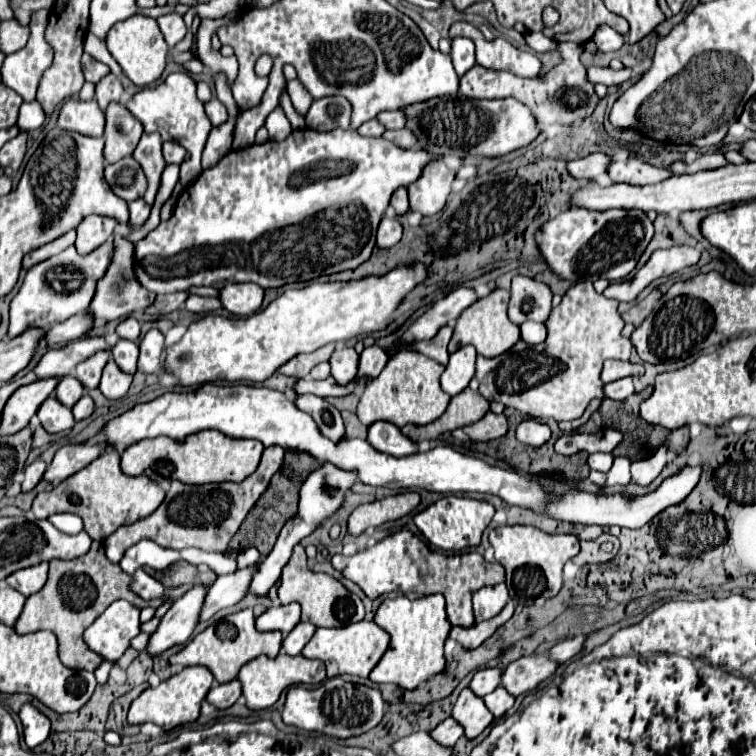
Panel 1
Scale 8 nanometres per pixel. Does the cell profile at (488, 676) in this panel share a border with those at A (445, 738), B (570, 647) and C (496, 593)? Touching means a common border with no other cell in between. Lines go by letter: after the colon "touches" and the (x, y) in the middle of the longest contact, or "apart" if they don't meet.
A: apart
B: apart
C: apart

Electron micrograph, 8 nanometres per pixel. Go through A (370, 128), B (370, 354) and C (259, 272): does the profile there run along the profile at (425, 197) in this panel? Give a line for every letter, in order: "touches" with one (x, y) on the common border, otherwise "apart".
A: apart
B: apart
C: touches (421, 172)

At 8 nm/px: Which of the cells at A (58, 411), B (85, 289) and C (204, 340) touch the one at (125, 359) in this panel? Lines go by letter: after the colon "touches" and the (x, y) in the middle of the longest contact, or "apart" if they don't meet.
A: apart
B: apart
C: apart

